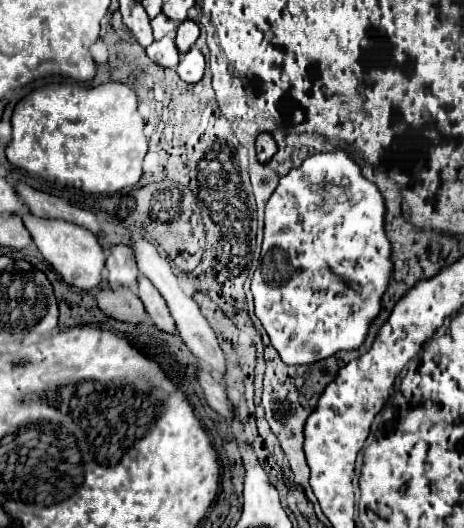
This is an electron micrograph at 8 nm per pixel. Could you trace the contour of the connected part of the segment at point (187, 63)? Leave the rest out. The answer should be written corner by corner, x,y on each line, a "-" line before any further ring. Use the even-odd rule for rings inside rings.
191,46
191,50
181,56
179,66
177,66
177,74
183,82
195,84
203,78
203,70
205,70
205,58
197,46

